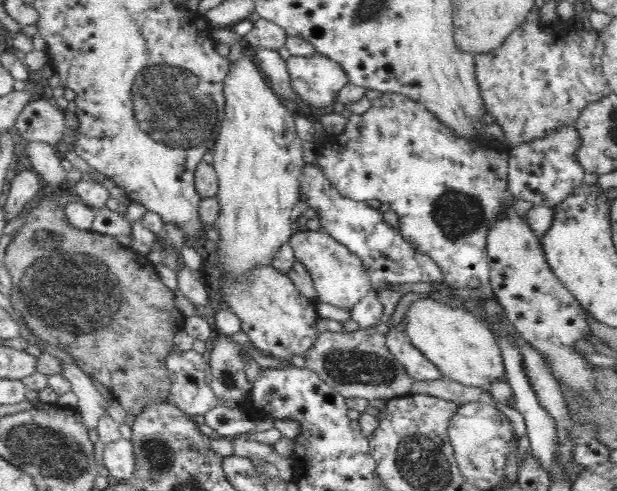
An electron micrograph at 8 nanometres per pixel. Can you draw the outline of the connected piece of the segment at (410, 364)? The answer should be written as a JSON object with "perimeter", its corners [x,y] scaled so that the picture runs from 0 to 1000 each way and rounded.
{"perimeter":[[[660,640],[650,654],[624,680],[629,713],[639,731],[658,749],[669,774],[712,774],[716,758],[692,733],[660,686]]]}

